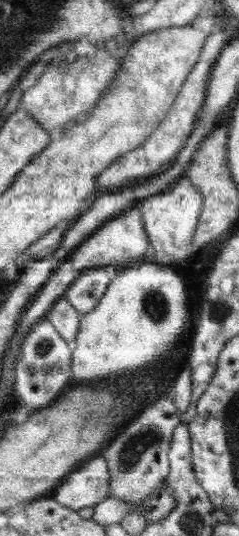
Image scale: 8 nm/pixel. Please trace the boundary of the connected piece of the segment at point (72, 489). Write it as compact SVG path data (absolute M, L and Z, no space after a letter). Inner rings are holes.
M97 456L83 461L70 475L64 476L52 496L63 507L76 512L111 498L107 460Z

